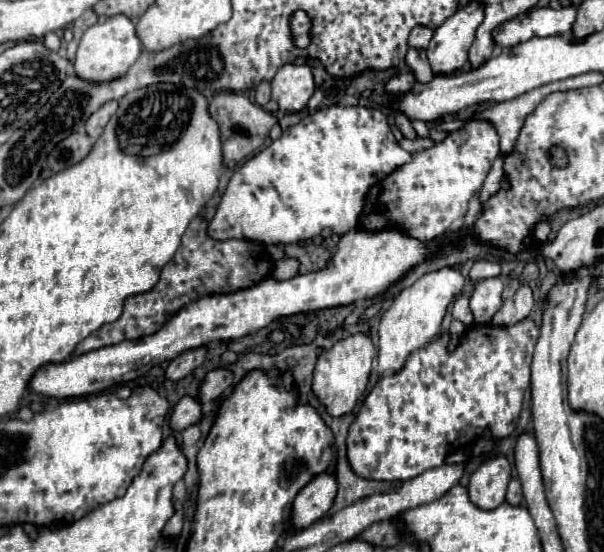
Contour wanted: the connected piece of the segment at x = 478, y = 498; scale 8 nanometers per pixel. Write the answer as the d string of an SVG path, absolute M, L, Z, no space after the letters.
M506 457L486 459L470 477L468 485L470 501L486 511L500 507L504 503L510 479L512 479L512 469Z

